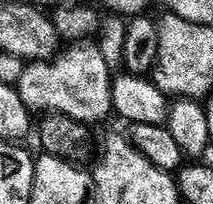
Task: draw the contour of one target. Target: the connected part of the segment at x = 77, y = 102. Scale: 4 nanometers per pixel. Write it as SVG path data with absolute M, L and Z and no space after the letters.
M85 43L80 47L71 47L60 52L58 56L50 61L37 61L28 64L24 68L18 83L18 90L25 107L35 115L59 114L73 121L80 121L82 125L94 127L98 121L103 121L112 116L111 108L111 83L113 71L105 67L105 59L101 59L101 51L98 44Z

